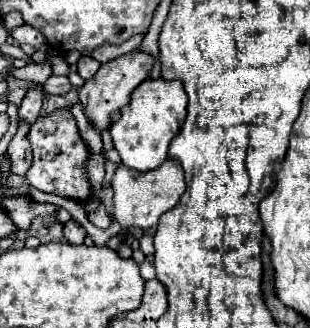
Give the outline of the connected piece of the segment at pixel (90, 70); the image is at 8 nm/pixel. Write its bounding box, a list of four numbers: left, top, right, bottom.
[77,56,99,80]

